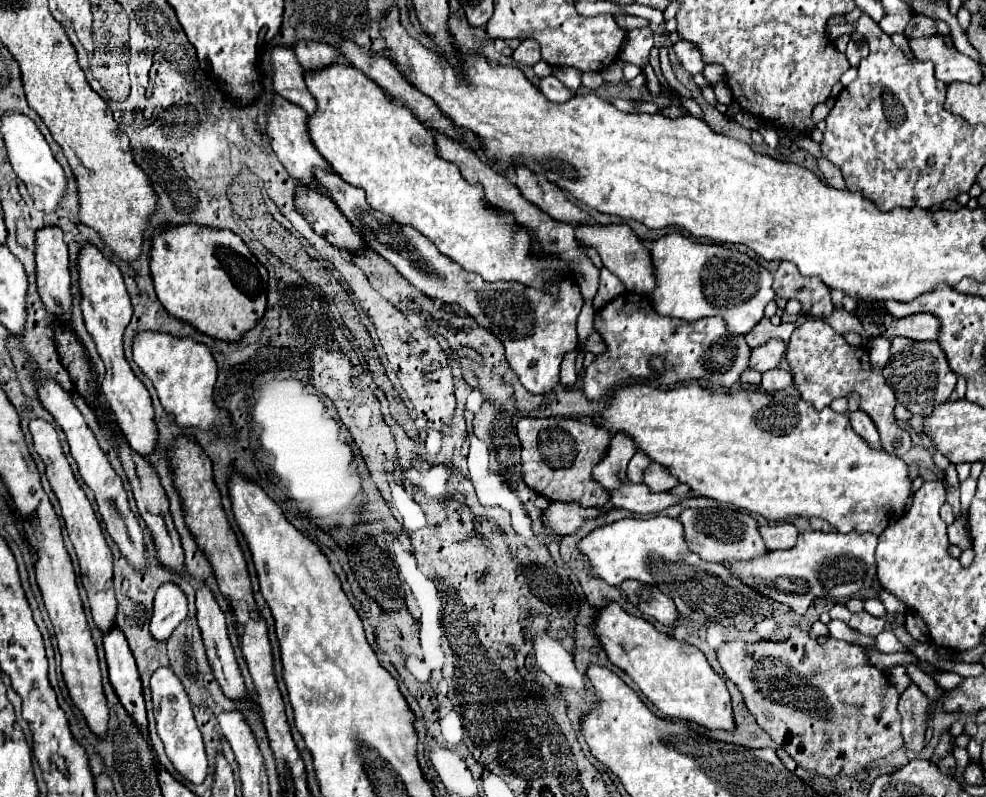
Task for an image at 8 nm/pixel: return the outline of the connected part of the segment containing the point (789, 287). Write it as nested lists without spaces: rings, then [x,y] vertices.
[[[780,262],[772,288],[782,300],[798,300],[802,312],[808,312],[814,318],[826,318],[834,310],[830,288],[816,276],[802,276],[792,262]]]

